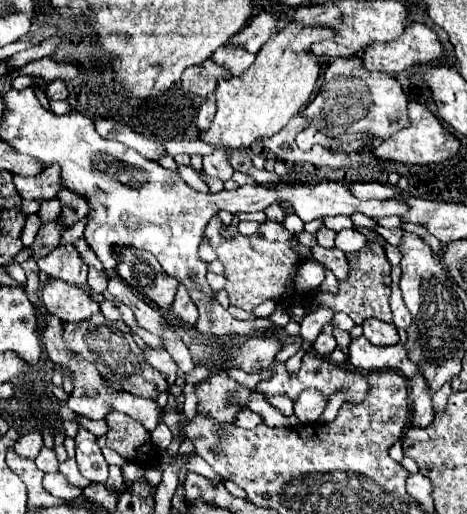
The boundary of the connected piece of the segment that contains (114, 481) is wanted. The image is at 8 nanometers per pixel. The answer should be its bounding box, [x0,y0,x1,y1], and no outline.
[107,465,126,494]

